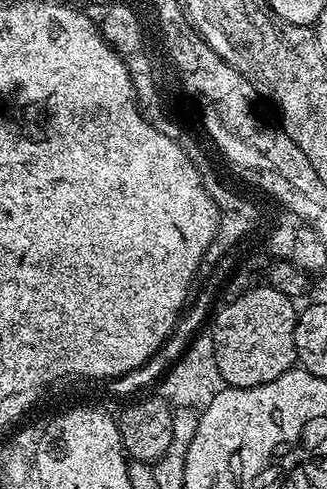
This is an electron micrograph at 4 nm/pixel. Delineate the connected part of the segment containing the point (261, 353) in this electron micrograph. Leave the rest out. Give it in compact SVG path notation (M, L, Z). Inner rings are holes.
M260 284L246 291L234 302L225 302L217 314L217 323L211 326L215 346L215 361L219 376L226 387L255 388L279 380L288 370L294 369L297 362L295 352L295 324L299 313L294 299L283 292L276 291L271 285Z

